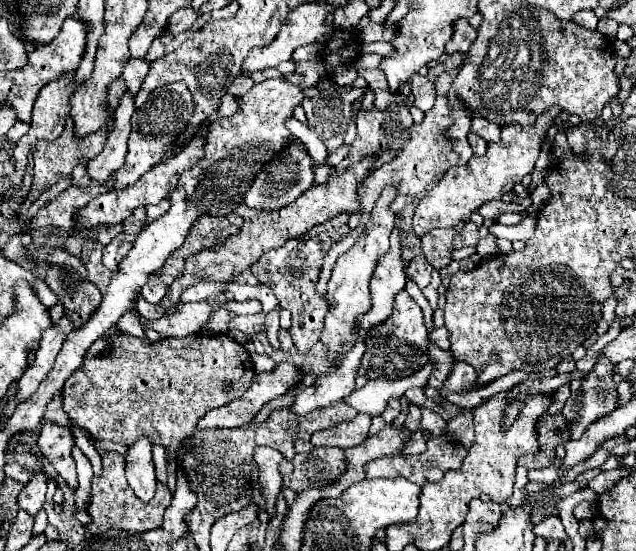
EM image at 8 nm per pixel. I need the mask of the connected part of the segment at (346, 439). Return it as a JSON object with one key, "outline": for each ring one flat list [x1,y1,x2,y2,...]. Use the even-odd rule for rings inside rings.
{"outline":[[357,415,353,421,345,421,339,423,335,429,327,429,327,431,317,431,311,437,313,447,355,447,361,445,367,439,369,433,369,425,371,425,371,417,369,415]]}

